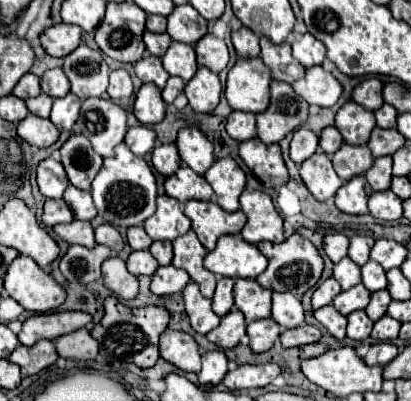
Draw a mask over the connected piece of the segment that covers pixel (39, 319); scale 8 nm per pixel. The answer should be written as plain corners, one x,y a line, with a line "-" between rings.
64,311
64,313
44,313
28,317
22,325
22,331
18,333
18,341
26,347
32,347
40,339
58,339
66,333
78,331
86,327
92,321
92,317
84,311

